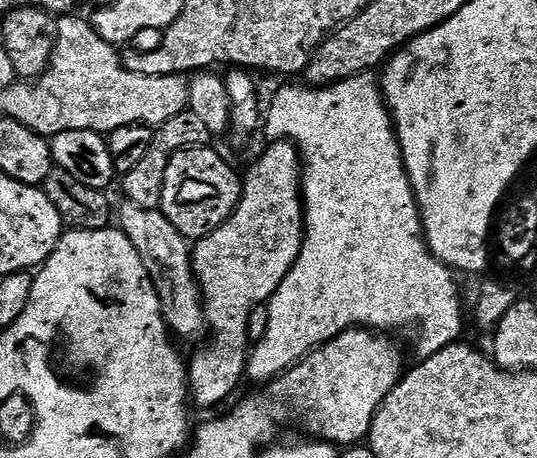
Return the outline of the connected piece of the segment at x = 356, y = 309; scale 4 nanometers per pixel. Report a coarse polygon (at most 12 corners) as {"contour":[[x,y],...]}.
{"contour":[[375,74],[280,87],[304,244],[246,364],[352,327],[461,338]]}

